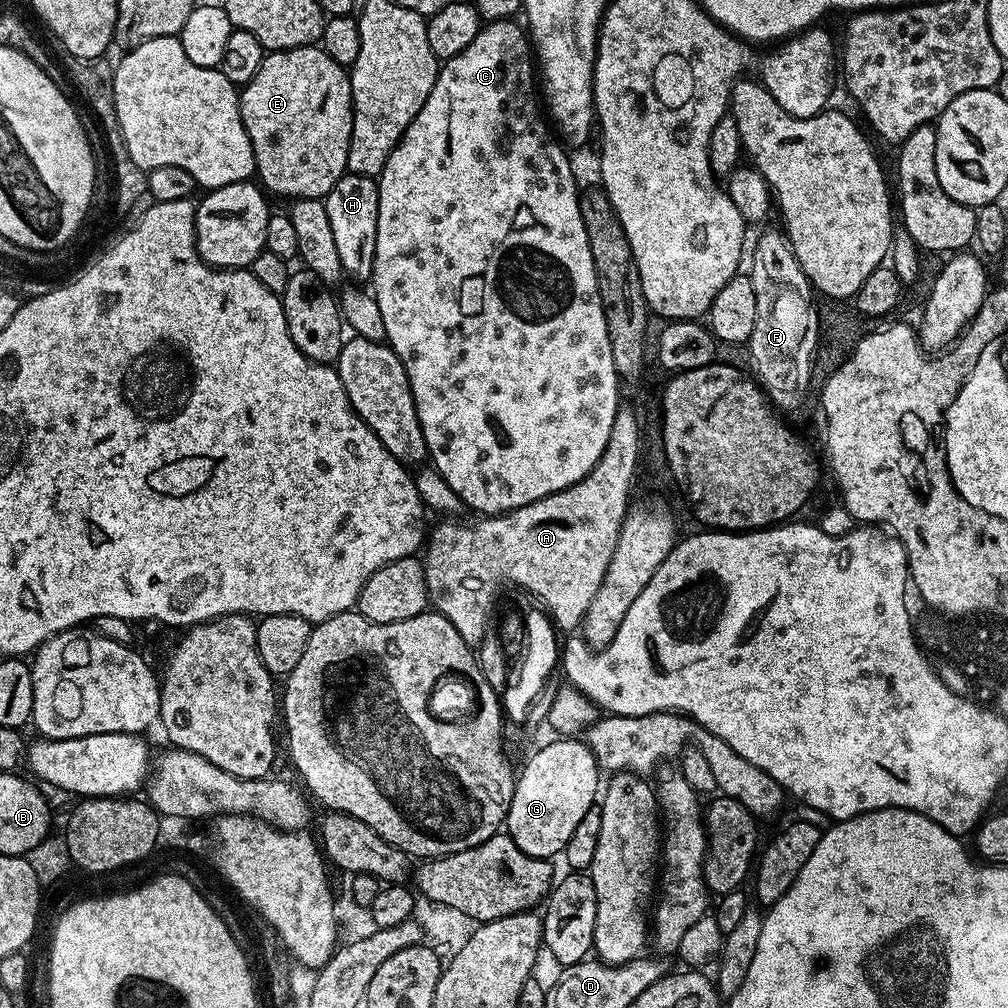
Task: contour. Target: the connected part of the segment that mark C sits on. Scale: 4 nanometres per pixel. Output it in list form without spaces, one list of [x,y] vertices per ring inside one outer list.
[[[509,18],[485,23],[466,50],[439,65],[430,98],[426,98],[422,110],[418,110],[414,122],[410,122],[404,131],[404,136],[378,177],[380,197],[370,281],[370,292],[382,312],[386,343],[394,350],[394,354],[398,354],[412,387],[414,406],[426,438],[431,467],[440,472],[442,478],[446,478],[450,490],[458,494],[464,505],[473,508],[476,511],[473,513],[485,516],[513,512],[515,508],[538,502],[538,498],[566,490],[590,474],[590,470],[602,458],[602,450],[606,450],[616,409],[621,403],[622,384],[617,377],[610,350],[594,258],[590,254],[590,242],[586,238],[586,226],[580,213],[576,176],[572,173],[572,164],[563,152],[565,149],[561,141],[550,131],[542,115],[538,103],[538,84],[534,79],[534,49],[527,31],[521,25],[519,28],[516,22]]]

